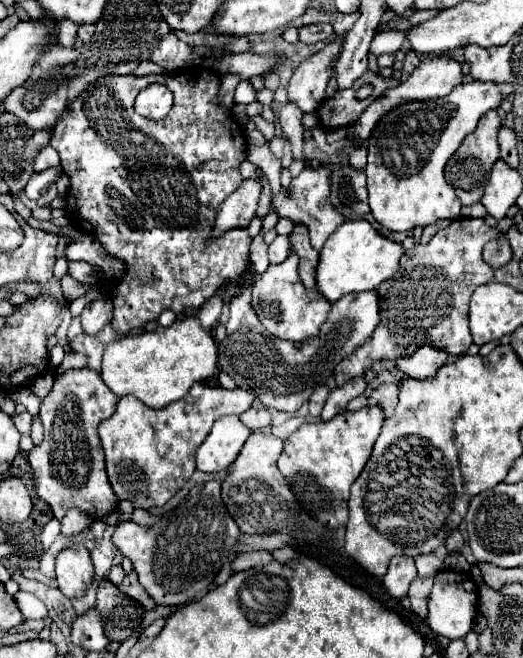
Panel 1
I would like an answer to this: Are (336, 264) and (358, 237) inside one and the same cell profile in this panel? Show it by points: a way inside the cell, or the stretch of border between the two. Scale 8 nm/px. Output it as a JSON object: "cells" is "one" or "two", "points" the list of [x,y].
{"cells":"one","points":[[343,249]]}

